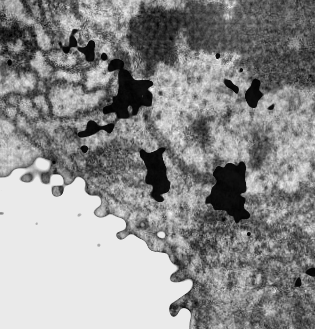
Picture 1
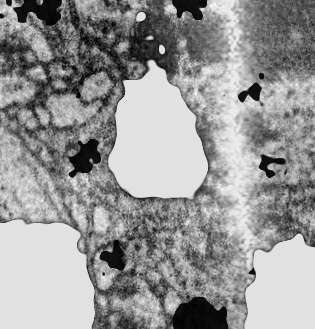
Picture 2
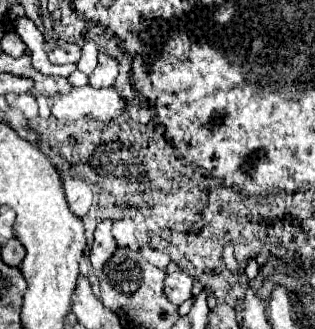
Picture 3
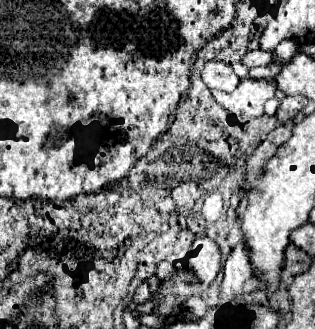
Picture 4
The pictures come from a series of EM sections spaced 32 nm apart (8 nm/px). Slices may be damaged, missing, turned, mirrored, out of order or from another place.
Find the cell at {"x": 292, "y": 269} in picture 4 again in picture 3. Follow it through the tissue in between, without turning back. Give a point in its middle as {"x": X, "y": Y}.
{"x": 13, "y": 253}

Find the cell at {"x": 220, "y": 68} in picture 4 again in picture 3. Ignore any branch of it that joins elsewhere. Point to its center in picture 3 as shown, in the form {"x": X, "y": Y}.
{"x": 108, "y": 68}

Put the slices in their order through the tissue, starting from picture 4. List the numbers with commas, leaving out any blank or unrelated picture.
4, 2, 1, 3

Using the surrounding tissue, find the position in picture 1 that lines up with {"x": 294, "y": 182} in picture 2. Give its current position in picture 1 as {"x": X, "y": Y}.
{"x": 294, "y": 193}

